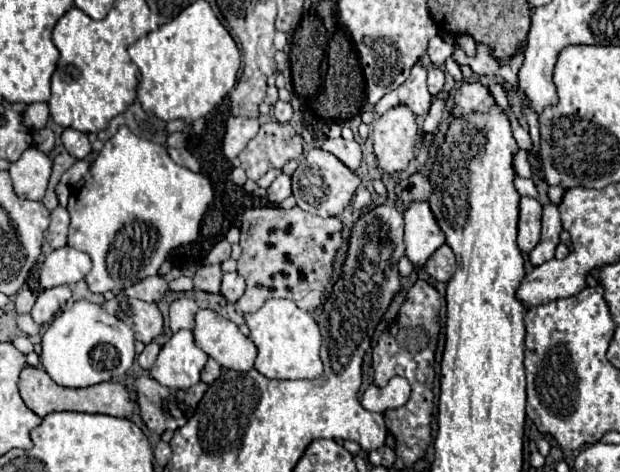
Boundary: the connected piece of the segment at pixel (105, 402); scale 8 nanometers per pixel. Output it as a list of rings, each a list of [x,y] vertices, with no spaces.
[[[26,365],[20,373],[18,389],[24,403],[38,417],[46,417],[52,411],[82,411],[82,413],[104,413],[112,417],[132,417],[132,403],[130,403],[128,389],[122,383],[114,383],[114,381],[106,381],[106,383],[98,383],[98,385],[82,387],[82,389],[68,389],[54,383],[42,367]]]

